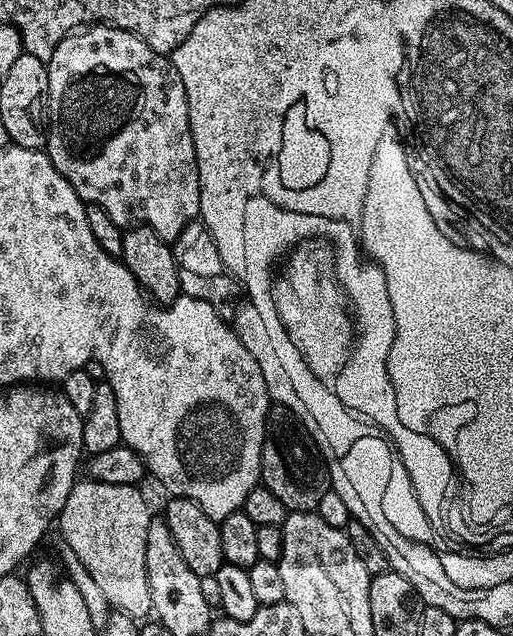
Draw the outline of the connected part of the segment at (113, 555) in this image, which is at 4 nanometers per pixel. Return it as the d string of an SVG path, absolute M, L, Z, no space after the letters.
M91 479L75 480L72 491L68 491L68 499L64 499L64 507L56 518L56 529L62 532L61 540L72 547L72 551L76 551L76 559L80 559L84 567L88 567L88 575L92 575L92 580L100 586L111 610L135 619L146 616L149 618L152 613L152 591L148 587L148 571L144 567L144 543L148 543L148 523L152 519L152 513L140 489L137 484L116 486Z

